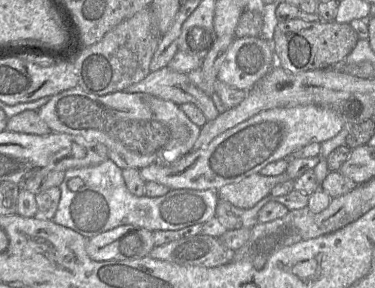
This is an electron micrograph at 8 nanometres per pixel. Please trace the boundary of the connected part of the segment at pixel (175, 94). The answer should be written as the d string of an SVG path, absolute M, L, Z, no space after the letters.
M168 66L150 72L143 80L128 86L124 91L147 93L177 105L192 103L202 111L207 121L214 120L220 114L211 96L195 86L187 74L176 72Z

